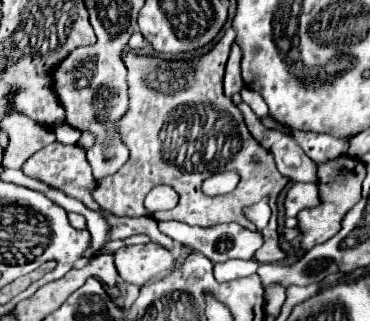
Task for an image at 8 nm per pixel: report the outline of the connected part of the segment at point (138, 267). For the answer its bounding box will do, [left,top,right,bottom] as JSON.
[114,243,174,285]

